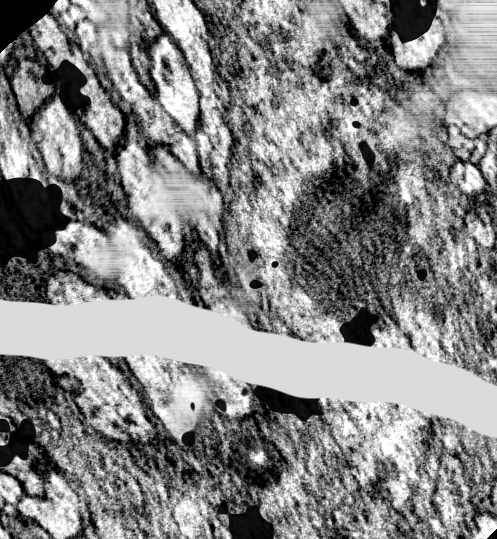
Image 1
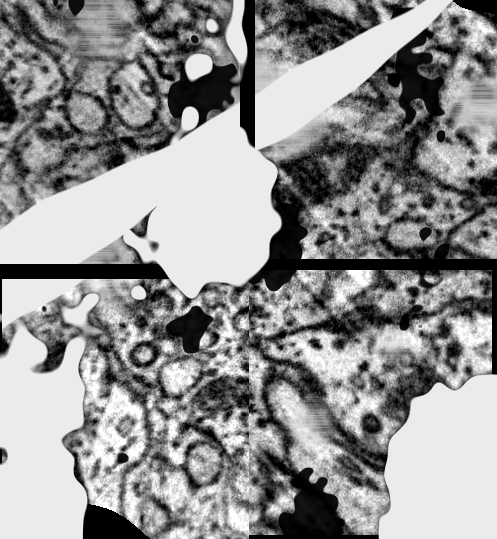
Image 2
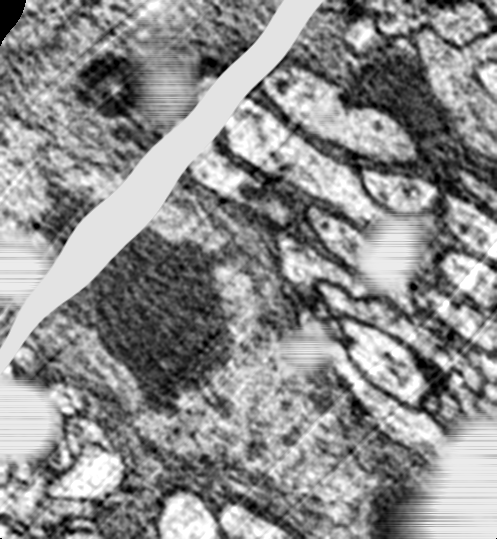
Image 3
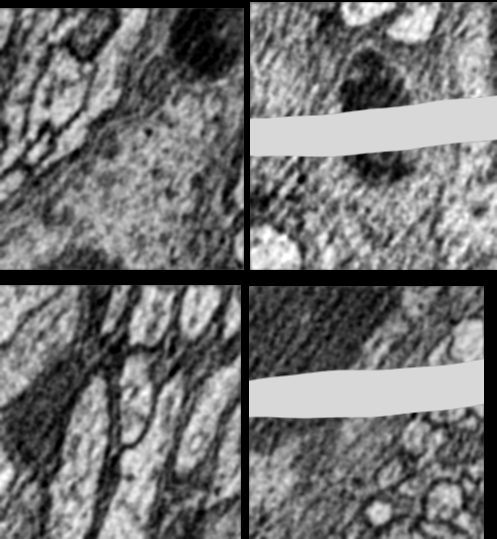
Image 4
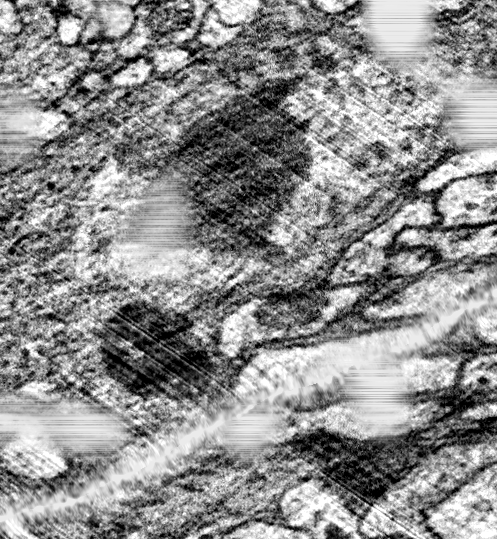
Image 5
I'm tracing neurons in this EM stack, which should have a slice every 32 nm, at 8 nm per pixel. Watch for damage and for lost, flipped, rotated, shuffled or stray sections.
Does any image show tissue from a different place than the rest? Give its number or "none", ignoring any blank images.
2

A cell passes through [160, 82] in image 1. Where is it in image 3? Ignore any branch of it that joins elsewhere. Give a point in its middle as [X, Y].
[394, 368]

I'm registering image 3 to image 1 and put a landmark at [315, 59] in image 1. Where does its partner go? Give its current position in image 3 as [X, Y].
[268, 459]

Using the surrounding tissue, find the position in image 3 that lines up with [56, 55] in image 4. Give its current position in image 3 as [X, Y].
[437, 380]

